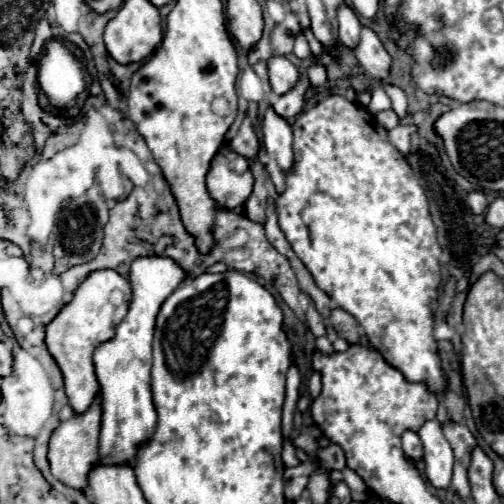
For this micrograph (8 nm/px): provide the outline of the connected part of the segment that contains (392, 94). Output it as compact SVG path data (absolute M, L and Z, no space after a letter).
M386 85L384 89L386 89L388 97L392 99L392 109L394 109L394 113L396 113L400 119L404 119L406 107L408 107L408 101L406 101L404 91L402 91L400 87L396 87L396 85Z

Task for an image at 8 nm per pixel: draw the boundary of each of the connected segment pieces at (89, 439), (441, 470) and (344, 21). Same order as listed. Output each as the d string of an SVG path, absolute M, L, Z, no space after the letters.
M100 397L90 405L90 409L84 415L74 415L72 419L58 425L58 429L52 433L50 445L48 445L48 463L52 475L62 481L64 485L84 491L88 485L88 473L96 467L98 461L98 435L100 435Z
M434 419L422 425L418 431L418 437L424 445L424 465L426 465L426 477L436 489L446 489L452 481L452 447L448 447L448 441L444 439L442 425Z
M340 5L340 9L338 9L338 23L340 23L338 37L340 37L342 45L348 47L348 49L356 49L358 41L360 41L362 25L360 25L356 13L348 5Z

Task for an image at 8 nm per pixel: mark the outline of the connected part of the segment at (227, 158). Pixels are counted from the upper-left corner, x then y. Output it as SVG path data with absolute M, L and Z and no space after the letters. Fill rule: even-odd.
M222 147L210 163L206 185L216 203L226 209L234 209L252 193L252 171L246 157L238 155L230 147Z

